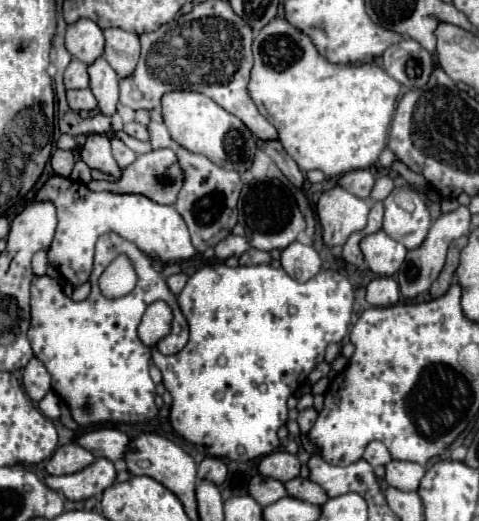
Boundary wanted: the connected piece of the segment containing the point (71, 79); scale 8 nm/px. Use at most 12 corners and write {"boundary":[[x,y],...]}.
{"boundary":[[73,59],[65,69],[67,89],[89,87],[87,65]]}

